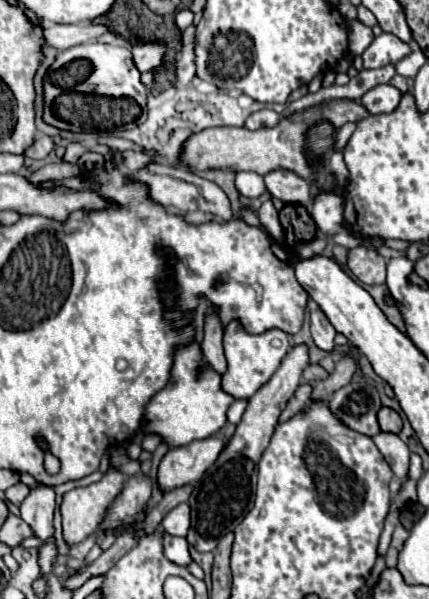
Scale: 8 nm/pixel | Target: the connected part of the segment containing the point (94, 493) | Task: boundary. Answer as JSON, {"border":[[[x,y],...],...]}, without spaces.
{"border":[[[109,470],[99,482],[89,484],[85,488],[73,488],[67,494],[63,494],[59,510],[61,510],[61,520],[63,520],[63,538],[69,546],[83,542],[87,536],[91,536],[97,530],[107,506],[121,492],[123,484],[125,484],[125,476],[119,470]]]}

